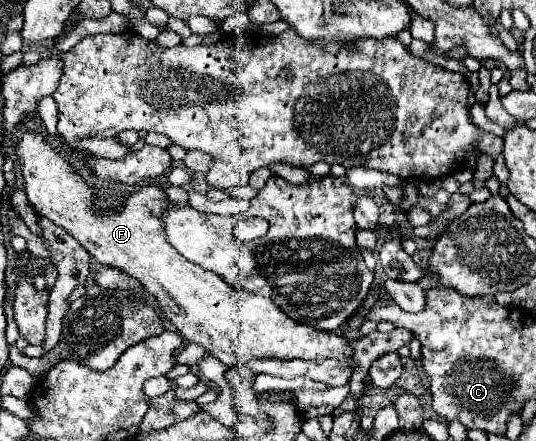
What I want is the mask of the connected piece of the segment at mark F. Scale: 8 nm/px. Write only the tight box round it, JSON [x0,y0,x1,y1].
[18,132,356,368]

